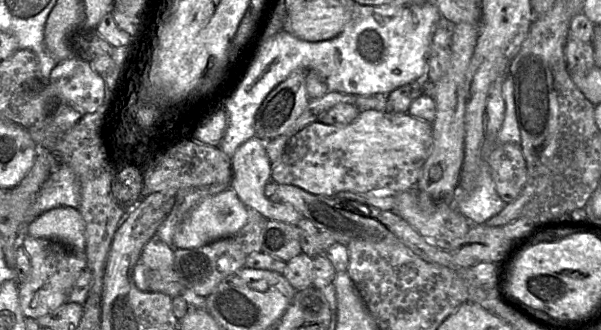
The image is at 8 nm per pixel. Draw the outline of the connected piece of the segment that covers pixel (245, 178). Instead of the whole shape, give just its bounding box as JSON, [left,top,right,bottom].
[230,137,304,226]

